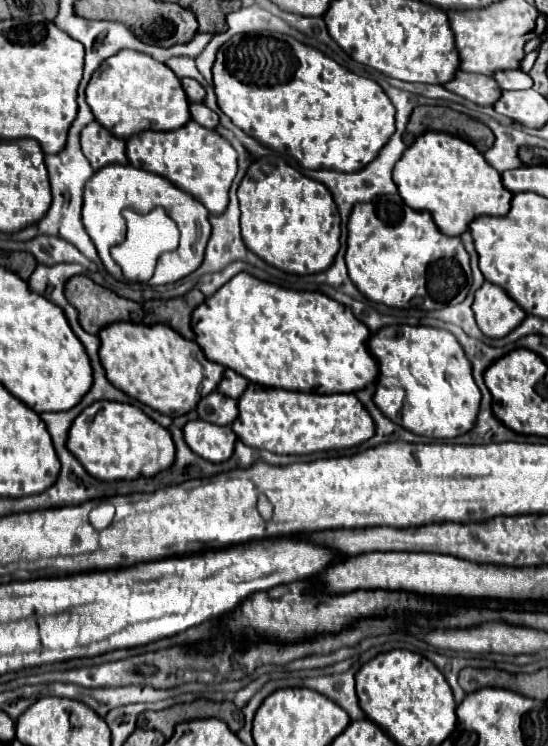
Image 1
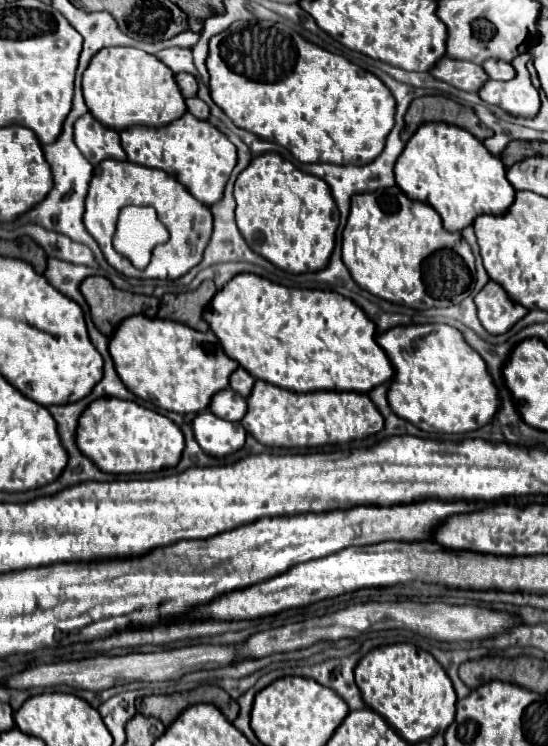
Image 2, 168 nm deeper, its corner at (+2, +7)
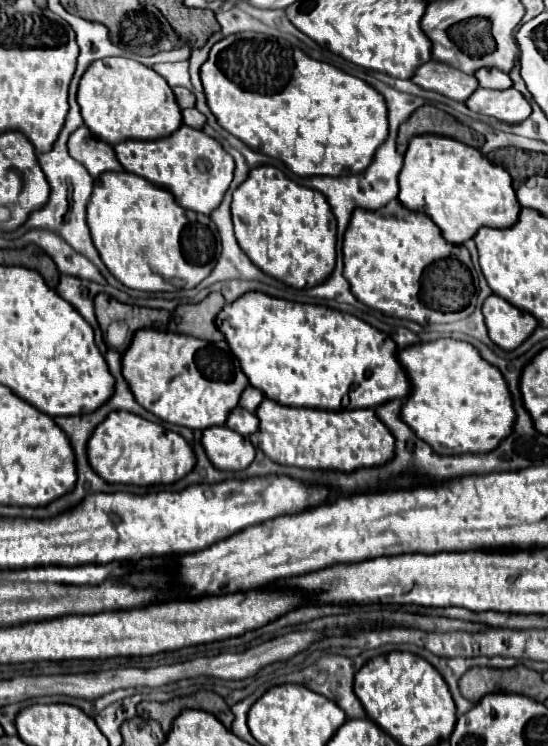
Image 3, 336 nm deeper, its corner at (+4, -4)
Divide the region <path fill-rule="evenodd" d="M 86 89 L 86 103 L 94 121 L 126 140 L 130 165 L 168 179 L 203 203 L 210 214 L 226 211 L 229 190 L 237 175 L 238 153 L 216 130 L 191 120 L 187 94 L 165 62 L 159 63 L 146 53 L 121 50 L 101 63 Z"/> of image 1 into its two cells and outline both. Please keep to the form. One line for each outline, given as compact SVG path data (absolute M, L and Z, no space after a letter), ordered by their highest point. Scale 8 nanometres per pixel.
M119 51L119 55L105 59L94 71L86 88L86 103L94 121L119 139L129 139L143 131L174 131L191 120L190 102L177 75L164 63L153 57L132 51Z
M193 120L174 131L148 130L126 139L126 157L130 165L168 179L215 215L223 213L228 207L229 190L238 170L237 156L237 151L225 137Z

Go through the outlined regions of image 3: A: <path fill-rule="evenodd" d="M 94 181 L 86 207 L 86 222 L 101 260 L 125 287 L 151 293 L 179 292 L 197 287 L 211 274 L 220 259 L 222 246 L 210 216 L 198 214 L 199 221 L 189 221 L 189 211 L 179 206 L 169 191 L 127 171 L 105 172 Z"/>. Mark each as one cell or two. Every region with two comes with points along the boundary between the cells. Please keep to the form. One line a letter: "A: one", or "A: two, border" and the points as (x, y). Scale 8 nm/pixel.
A: one

